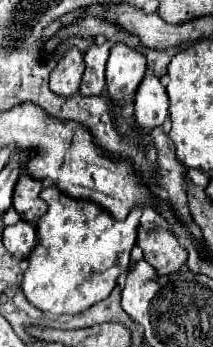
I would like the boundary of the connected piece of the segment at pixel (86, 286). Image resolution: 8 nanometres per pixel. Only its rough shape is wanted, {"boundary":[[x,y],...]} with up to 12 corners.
{"boundary":[[40,198],[26,300],[80,314],[130,266],[142,210]]}

